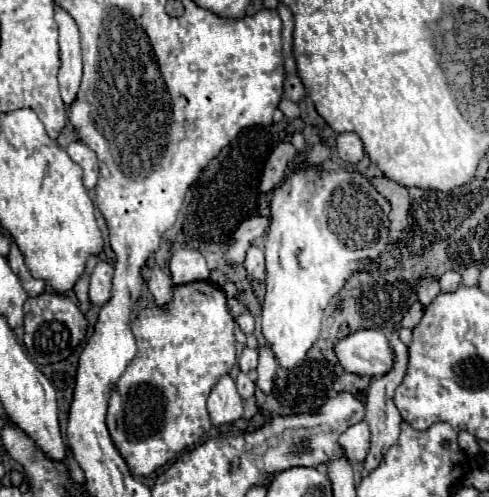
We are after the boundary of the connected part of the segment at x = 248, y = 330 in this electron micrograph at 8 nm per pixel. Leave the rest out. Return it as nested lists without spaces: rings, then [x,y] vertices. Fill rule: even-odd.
[[[244,313],[236,319],[240,329],[246,334],[253,334],[255,330],[255,320],[250,313]]]

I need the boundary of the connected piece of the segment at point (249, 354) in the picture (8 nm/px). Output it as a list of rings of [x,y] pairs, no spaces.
[[[246,346],[246,348],[242,350],[240,358],[238,358],[238,364],[240,364],[240,370],[242,370],[242,372],[248,372],[248,370],[256,368],[256,364],[258,364],[258,350]]]

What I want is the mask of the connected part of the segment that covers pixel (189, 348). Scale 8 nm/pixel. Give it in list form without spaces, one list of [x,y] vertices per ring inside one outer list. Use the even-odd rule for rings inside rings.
[[[210,280],[176,286],[172,304],[168,304],[168,308],[142,308],[132,320],[130,328],[136,338],[138,354],[126,366],[126,372],[120,376],[110,394],[106,424],[112,442],[134,476],[152,476],[174,456],[186,448],[194,448],[206,436],[210,430],[206,410],[208,392],[212,392],[212,384],[216,384],[220,376],[226,376],[236,362],[234,326],[236,322],[228,310],[224,290]]]

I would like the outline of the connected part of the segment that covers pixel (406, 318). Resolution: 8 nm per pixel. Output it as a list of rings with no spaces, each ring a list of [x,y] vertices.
[[[416,302],[416,304],[412,304],[412,308],[408,308],[408,312],[402,316],[402,320],[394,326],[394,330],[392,330],[392,334],[390,334],[390,344],[392,344],[392,354],[396,356],[396,360],[394,360],[394,364],[392,364],[392,372],[388,372],[388,374],[384,374],[384,376],[378,376],[378,378],[372,378],[370,380],[370,384],[368,384],[368,388],[366,388],[366,422],[368,422],[368,426],[370,426],[370,432],[372,432],[372,448],[370,448],[370,454],[366,456],[366,460],[364,460],[364,474],[368,474],[368,472],[372,472],[378,464],[380,464],[380,460],[384,458],[384,452],[392,446],[392,444],[396,444],[396,440],[398,440],[398,436],[400,436],[400,424],[402,424],[402,418],[400,418],[400,412],[396,410],[396,406],[394,406],[394,402],[392,402],[392,394],[394,394],[394,390],[398,388],[398,384],[402,382],[402,378],[404,378],[404,374],[406,374],[406,364],[408,364],[408,346],[404,346],[402,342],[400,342],[400,338],[398,338],[398,332],[402,330],[402,328],[414,328],[418,322],[420,322],[420,318],[422,318],[422,310],[424,310],[424,306],[420,304],[420,302]]]

